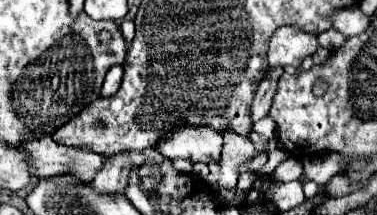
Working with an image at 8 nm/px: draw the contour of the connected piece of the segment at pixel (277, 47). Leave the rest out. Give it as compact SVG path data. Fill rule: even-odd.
M283 26L269 38L267 70L287 66L299 68L301 60L305 56L311 56L317 50L317 46L317 36L311 36L293 26Z

